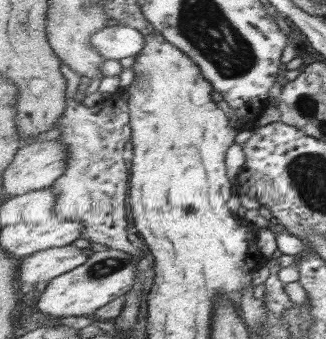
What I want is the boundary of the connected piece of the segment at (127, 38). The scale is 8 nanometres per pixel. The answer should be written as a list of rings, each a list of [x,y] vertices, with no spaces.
[[[106,26],[91,35],[95,48],[108,60],[138,55],[145,46],[145,37],[130,26]]]

